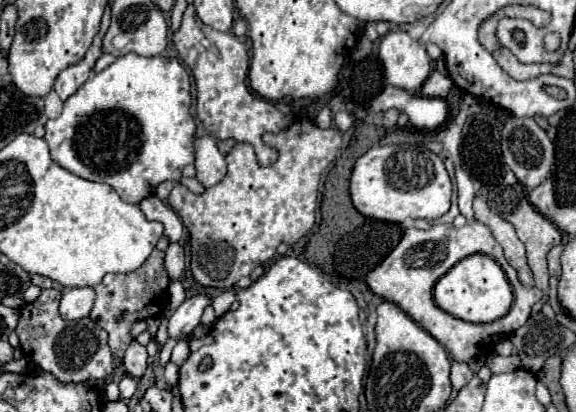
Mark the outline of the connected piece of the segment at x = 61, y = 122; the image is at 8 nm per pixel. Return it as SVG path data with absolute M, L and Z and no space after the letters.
M135 52L123 54L109 68L93 74L75 94L71 94L63 104L61 116L49 120L45 130L51 158L61 168L87 180L111 184L125 202L139 204L143 198L155 194L155 188L161 182L179 182L181 170L195 160L195 120L191 116L189 74L175 58L145 58Z

